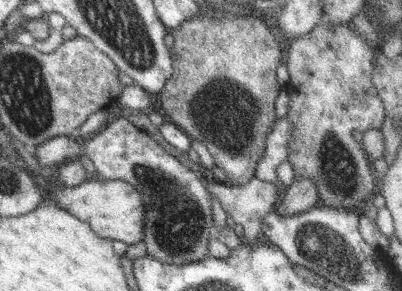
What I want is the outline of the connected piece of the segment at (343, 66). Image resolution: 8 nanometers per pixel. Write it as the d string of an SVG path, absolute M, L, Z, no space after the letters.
M324 21L312 28L312 31L291 40L286 67L290 79L286 90L290 96L290 107L285 115L293 125L290 143L288 143L288 163L292 165L295 179L312 178L318 190L319 205L338 210L349 210L361 207L364 199L373 198L374 177L372 162L354 138L354 131L367 129L382 130L384 107L381 97L375 90L371 79L374 60L378 49L370 46L364 36L351 26L339 24L329 27Z

